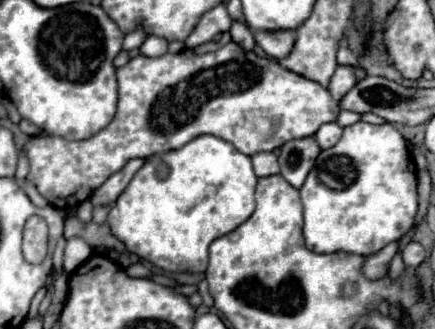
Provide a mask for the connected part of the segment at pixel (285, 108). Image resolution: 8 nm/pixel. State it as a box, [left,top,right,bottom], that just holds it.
[26,42,340,208]

